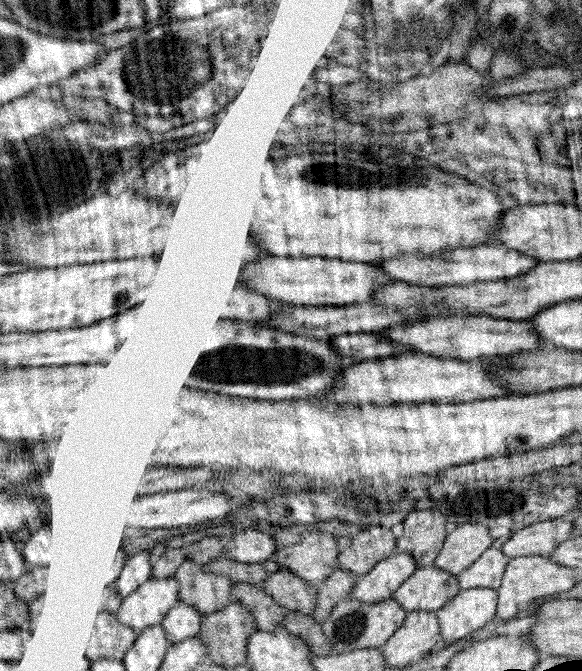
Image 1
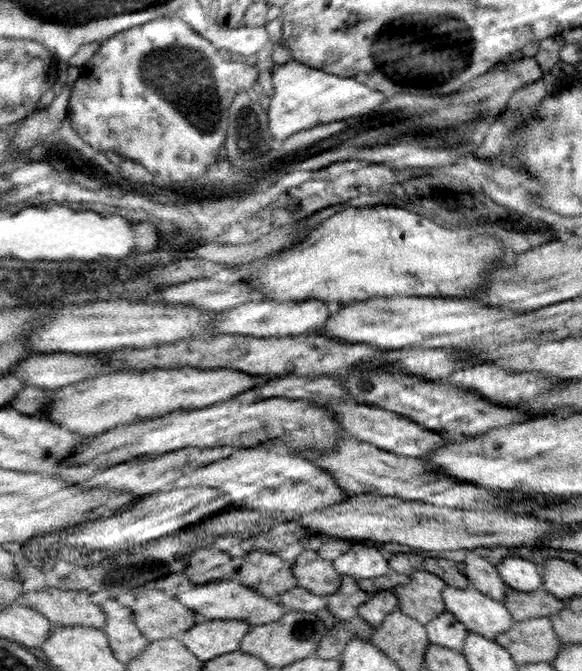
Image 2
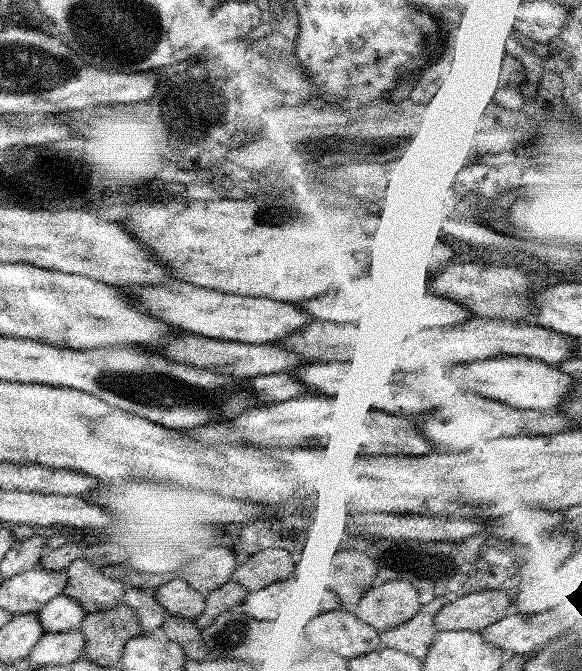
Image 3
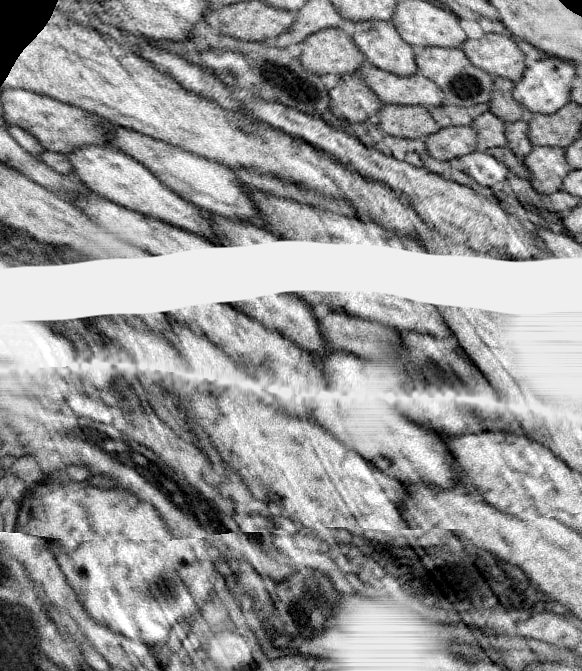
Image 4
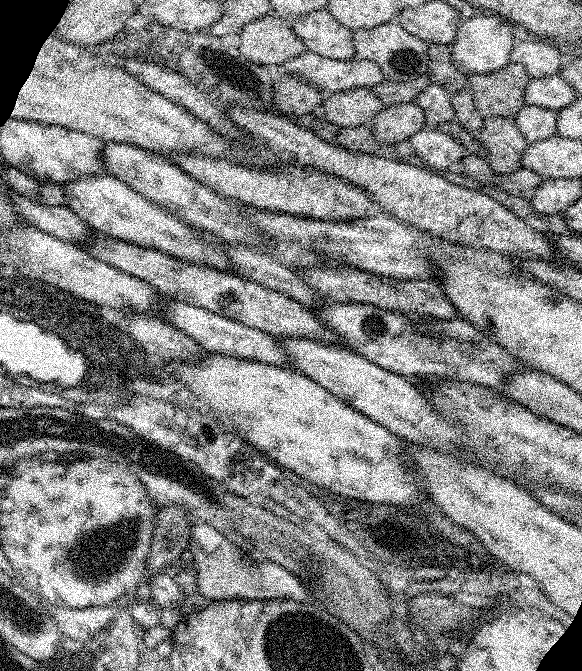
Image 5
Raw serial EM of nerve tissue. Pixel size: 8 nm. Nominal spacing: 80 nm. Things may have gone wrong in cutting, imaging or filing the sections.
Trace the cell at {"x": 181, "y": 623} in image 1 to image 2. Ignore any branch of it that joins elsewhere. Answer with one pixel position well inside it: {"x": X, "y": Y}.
{"x": 448, "y": 632}

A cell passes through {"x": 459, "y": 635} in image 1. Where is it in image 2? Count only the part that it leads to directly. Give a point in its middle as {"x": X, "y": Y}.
{"x": 166, "y": 667}

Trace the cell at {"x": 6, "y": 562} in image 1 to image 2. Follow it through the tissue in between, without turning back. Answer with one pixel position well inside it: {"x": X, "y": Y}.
{"x": 562, "y": 580}

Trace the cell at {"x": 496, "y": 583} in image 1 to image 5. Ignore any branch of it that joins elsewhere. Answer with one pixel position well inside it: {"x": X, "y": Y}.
{"x": 250, "y": 2}

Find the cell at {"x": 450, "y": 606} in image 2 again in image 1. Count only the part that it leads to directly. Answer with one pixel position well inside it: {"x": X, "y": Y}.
{"x": 147, "y": 606}

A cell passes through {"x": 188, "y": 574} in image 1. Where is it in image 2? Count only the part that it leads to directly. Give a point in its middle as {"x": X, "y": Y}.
{"x": 424, "y": 597}

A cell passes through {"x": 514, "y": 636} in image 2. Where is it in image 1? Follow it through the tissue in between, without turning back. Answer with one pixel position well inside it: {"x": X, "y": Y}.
{"x": 100, "y": 635}

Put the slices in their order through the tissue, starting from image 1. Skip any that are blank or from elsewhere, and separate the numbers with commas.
1, 3, 4, 5, 2

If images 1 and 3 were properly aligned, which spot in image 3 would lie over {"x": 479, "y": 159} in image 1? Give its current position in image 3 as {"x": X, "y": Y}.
{"x": 453, "y": 214}

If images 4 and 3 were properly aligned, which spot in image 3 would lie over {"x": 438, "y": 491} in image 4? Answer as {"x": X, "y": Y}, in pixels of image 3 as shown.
{"x": 100, "y": 272}

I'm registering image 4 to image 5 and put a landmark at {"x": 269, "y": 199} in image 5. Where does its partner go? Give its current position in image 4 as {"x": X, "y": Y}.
{"x": 315, "y": 202}

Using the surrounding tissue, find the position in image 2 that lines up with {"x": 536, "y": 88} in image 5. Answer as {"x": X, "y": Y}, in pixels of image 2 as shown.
{"x": 439, "y": 666}

